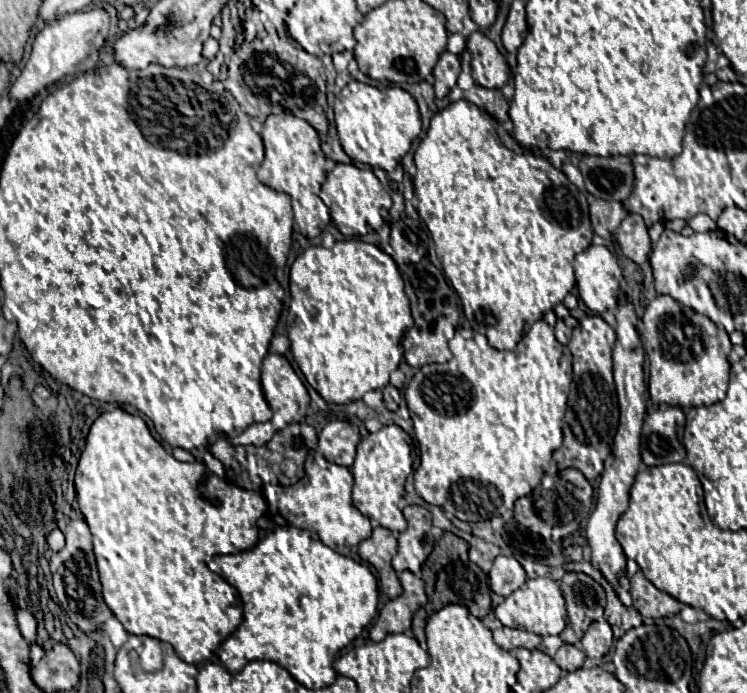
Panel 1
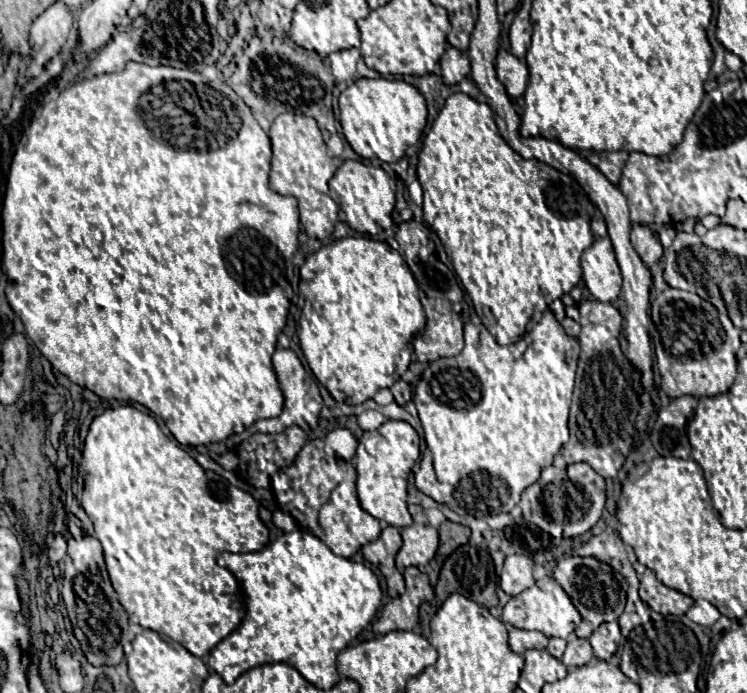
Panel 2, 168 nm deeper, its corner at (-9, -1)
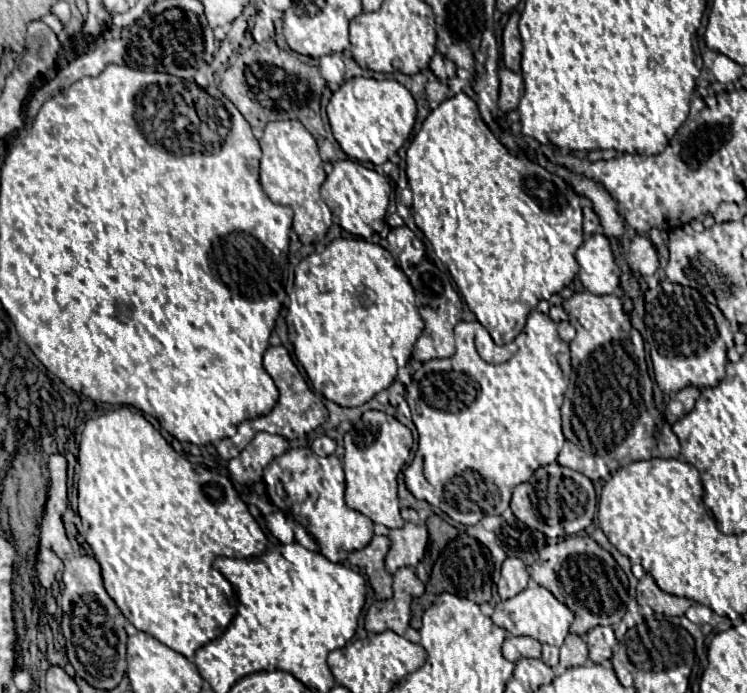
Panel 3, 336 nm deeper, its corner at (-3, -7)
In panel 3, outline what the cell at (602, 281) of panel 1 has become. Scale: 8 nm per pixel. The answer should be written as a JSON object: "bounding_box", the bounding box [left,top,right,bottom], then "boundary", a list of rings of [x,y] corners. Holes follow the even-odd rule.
{"bounding_box":[576,233,620,295],"boundary":[[[596,233],[588,237],[576,251],[576,261],[580,265],[578,277],[586,291],[594,295],[612,295],[618,291],[620,271],[606,235]]]}

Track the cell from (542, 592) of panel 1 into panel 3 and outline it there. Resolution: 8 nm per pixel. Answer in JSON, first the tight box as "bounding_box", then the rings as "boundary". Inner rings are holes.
{"bounding_box":[492,585,574,647],"boundary":[[[534,585],[534,587],[524,589],[522,593],[518,593],[512,599],[500,601],[494,607],[492,621],[498,627],[506,629],[510,635],[528,635],[528,637],[538,639],[540,643],[560,647],[564,643],[564,637],[568,635],[568,629],[570,629],[572,621],[574,621],[574,613],[564,603],[560,603],[548,589],[544,589],[540,585]]]}

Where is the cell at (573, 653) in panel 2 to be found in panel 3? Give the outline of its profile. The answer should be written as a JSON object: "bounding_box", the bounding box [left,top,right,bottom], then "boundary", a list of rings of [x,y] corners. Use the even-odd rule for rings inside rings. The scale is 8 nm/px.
{"bounding_box":[560,633,588,669],"boundary":[[[570,633],[564,641],[564,645],[560,647],[560,667],[562,669],[568,669],[568,667],[578,667],[578,665],[584,665],[588,661],[588,647],[586,643]]]}

